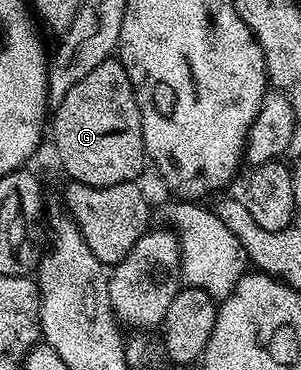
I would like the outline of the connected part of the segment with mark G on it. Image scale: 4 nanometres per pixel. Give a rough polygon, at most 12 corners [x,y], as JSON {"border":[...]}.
{"border":[[116,57],[51,114],[74,182],[137,182],[137,92]]}

